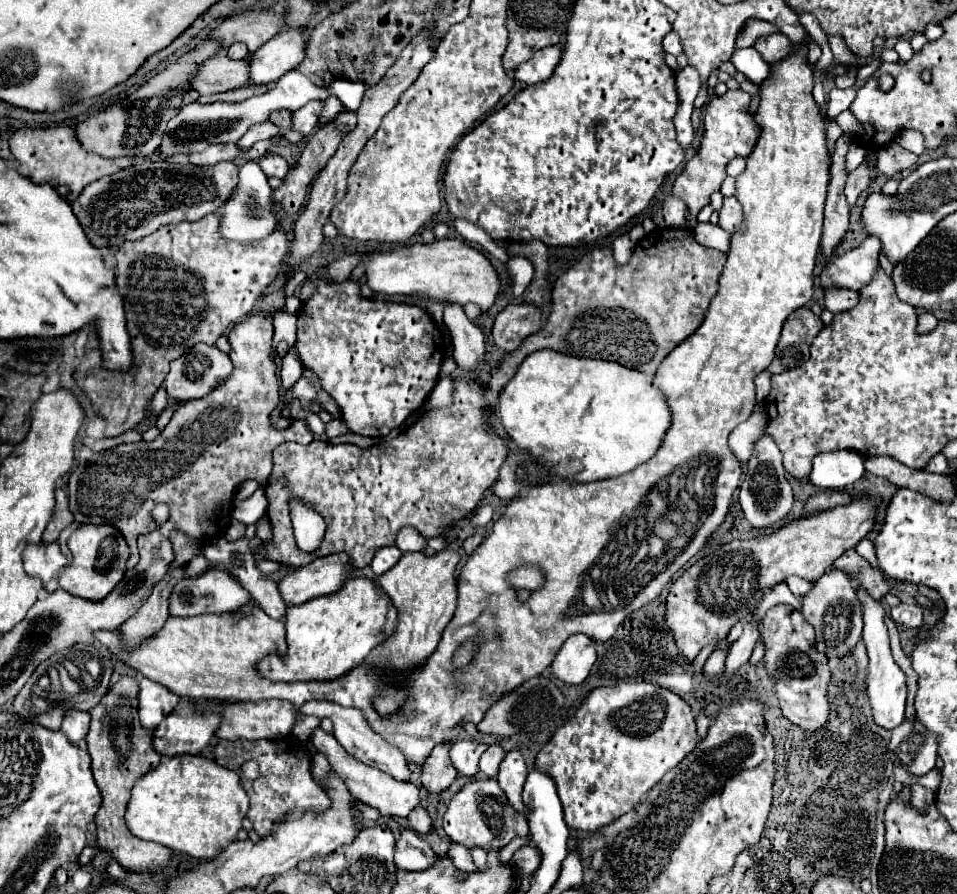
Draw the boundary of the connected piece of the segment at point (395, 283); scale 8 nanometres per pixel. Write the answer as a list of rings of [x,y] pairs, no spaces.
[[[458,238],[434,240],[432,244],[400,246],[390,252],[372,252],[372,254],[364,256],[364,266],[366,266],[366,276],[368,276],[370,288],[380,294],[426,294],[434,302],[454,302],[460,306],[474,302],[482,310],[488,310],[494,304],[496,294],[500,290],[500,278],[498,278],[498,272],[494,270],[494,266],[490,264],[490,260],[482,252],[478,252],[476,248],[472,248],[470,244],[466,244],[464,240],[458,240]]]

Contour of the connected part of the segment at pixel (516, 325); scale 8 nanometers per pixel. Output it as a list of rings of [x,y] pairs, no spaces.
[[[508,304],[494,320],[492,338],[496,346],[514,352],[524,338],[542,328],[542,310],[532,304]]]

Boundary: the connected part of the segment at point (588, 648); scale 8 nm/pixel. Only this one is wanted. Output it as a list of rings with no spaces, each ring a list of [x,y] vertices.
[[[584,634],[570,636],[552,662],[552,672],[568,684],[582,684],[596,662],[596,648]]]

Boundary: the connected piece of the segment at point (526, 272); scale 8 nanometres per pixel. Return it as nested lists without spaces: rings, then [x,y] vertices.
[[[516,256],[516,258],[510,258],[510,260],[508,260],[506,268],[508,268],[510,276],[512,276],[514,294],[516,294],[516,296],[520,296],[520,294],[526,290],[526,286],[530,284],[532,276],[534,276],[534,266],[532,266],[526,258]]]

